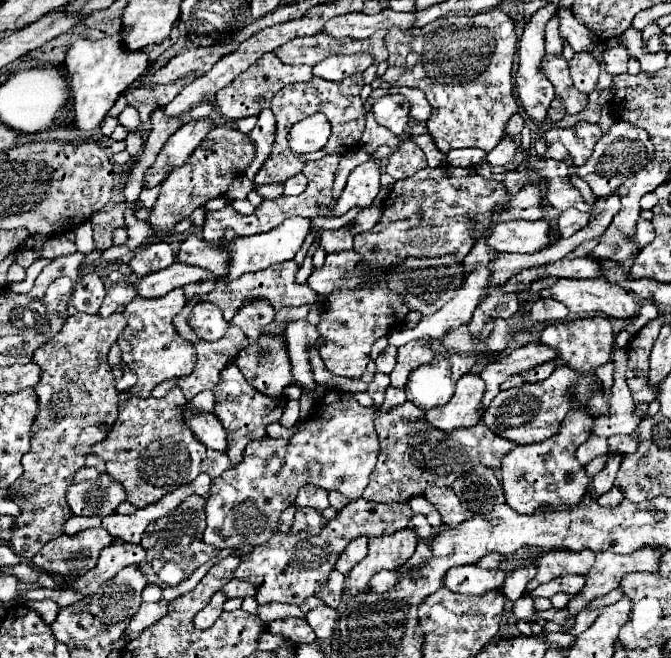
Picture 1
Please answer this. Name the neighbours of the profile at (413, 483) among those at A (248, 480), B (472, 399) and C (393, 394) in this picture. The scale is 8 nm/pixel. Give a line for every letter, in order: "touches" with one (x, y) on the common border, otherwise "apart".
A: touches (377, 452)
B: touches (447, 431)
C: touches (393, 407)

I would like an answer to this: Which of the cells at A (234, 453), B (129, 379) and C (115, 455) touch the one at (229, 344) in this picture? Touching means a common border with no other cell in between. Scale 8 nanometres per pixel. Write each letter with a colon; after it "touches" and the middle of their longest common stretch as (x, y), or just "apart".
A: touches (220, 374)
B: apart
C: touches (182, 392)

